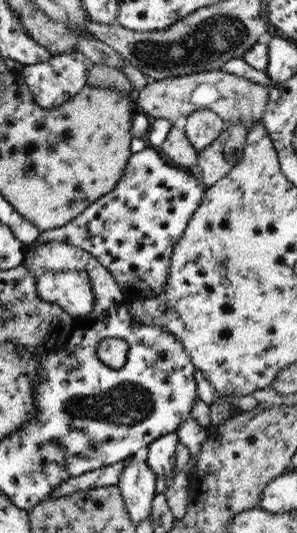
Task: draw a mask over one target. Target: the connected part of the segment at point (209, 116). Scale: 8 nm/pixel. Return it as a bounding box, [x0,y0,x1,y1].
[181,109,226,151]

